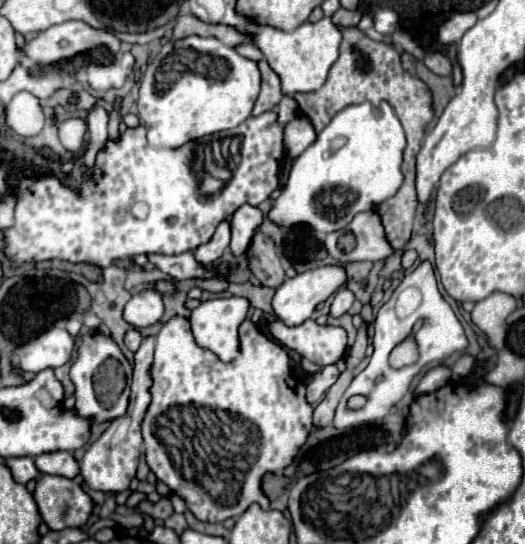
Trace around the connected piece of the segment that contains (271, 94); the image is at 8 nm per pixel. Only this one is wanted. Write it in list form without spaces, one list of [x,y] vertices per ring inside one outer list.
[[[265,59],[259,61],[259,71],[261,71],[261,91],[255,101],[253,115],[261,115],[265,111],[271,111],[279,103],[279,99],[283,97],[279,75],[269,67],[269,63]]]

